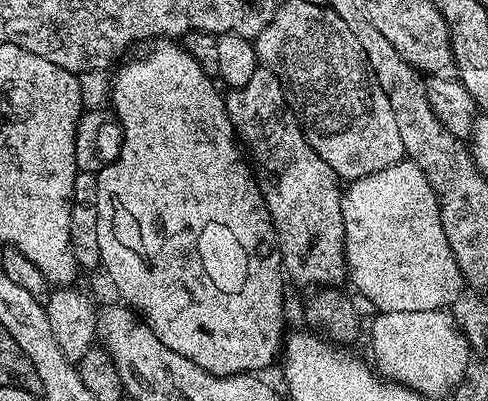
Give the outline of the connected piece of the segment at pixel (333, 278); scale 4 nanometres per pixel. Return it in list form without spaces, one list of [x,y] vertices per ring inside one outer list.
[[[260,66],[253,74],[253,78],[245,82],[245,86],[230,89],[225,99],[236,137],[241,141],[249,157],[259,193],[263,196],[267,213],[271,215],[277,251],[290,283],[292,280],[293,283],[307,288],[306,290],[339,288],[342,280],[346,281],[349,276],[339,175],[333,170],[333,166],[329,166],[329,162],[325,162],[325,158],[321,158],[321,154],[317,154],[317,150],[313,150],[313,146],[309,146],[303,129],[299,126],[298,118],[292,112],[291,105],[287,103],[283,83],[268,68]]]

